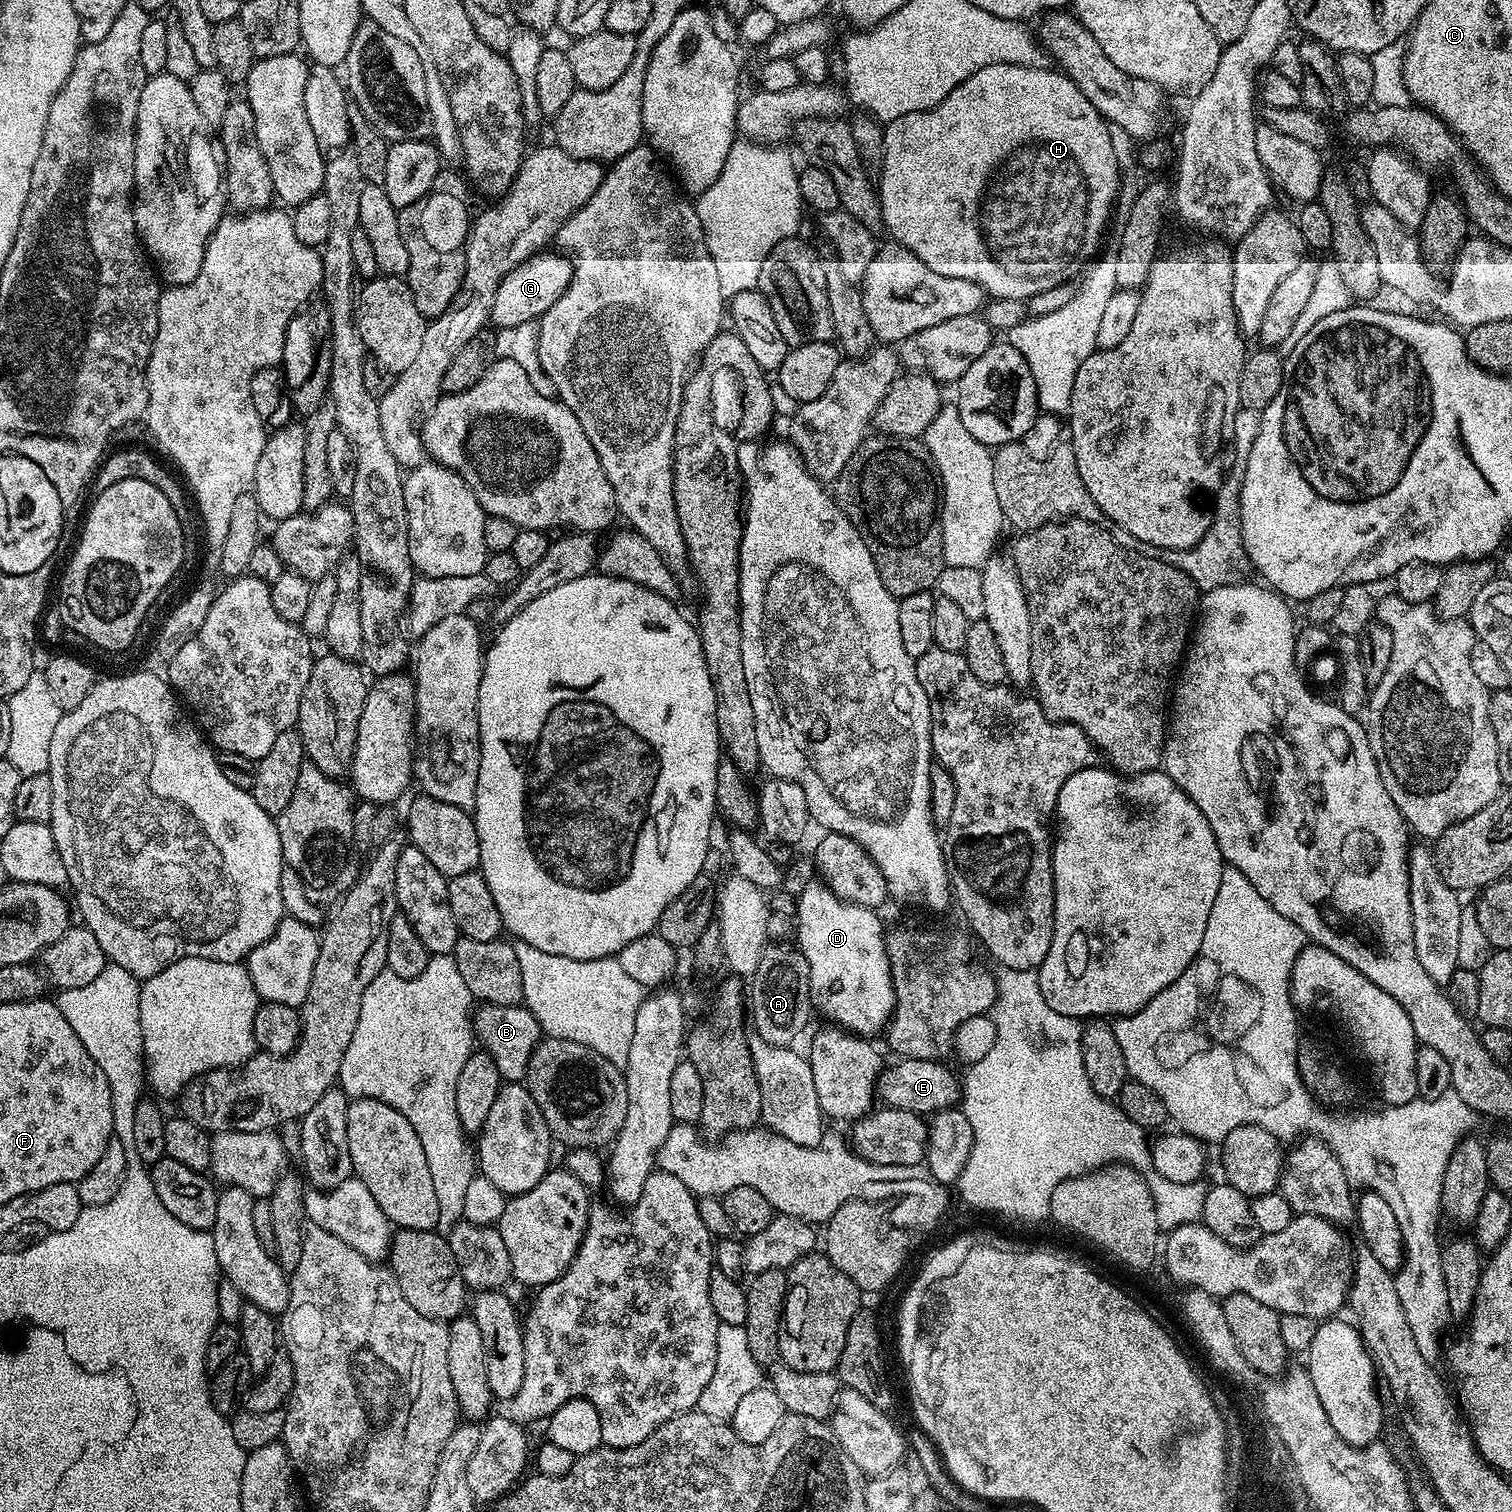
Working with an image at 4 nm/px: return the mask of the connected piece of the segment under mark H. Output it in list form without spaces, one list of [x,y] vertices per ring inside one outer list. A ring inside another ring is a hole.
[[[1013,64],[986,66],[970,74],[966,82],[946,94],[938,106],[914,114],[902,114],[902,118],[894,118],[884,128],[884,154],[878,179],[884,228],[895,243],[906,246],[906,250],[922,258],[922,262],[937,274],[946,274],[946,278],[970,278],[970,282],[978,282],[989,297],[998,300],[1020,299],[1027,302],[1033,296],[1040,296],[1046,290],[1054,290],[1054,286],[1071,281],[1076,264],[1082,263],[1099,246],[1100,235],[1108,224],[1108,215],[1120,188],[1120,164],[1116,161],[1112,135],[1114,132],[1108,121],[1094,110],[1090,98],[1086,98],[1086,94],[1082,94],[1082,90],[1078,90],[1076,83],[1063,71]]]

